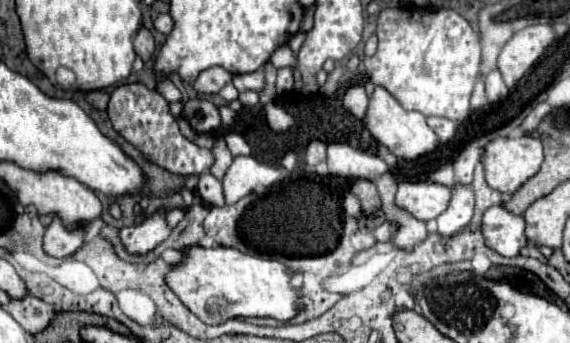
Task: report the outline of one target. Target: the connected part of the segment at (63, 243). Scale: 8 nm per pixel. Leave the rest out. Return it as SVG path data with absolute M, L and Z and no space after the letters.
M54 218L44 234L44 252L52 258L66 258L72 256L82 246L82 242L84 242L82 230L68 232L64 224L58 218Z

